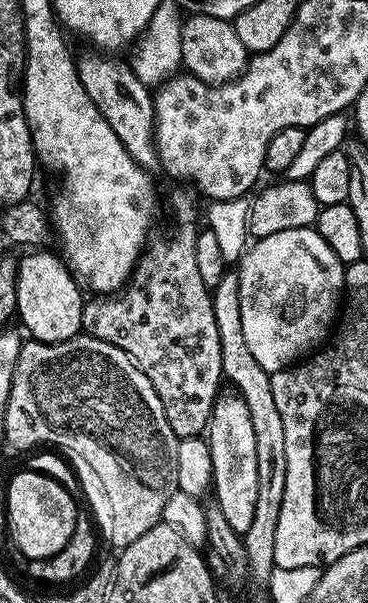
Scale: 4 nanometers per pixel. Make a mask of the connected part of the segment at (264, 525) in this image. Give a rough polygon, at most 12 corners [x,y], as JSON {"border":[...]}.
{"border":[[238,277],[211,288],[224,379],[250,409],[258,501],[246,561],[272,576],[286,433],[242,333]]}

